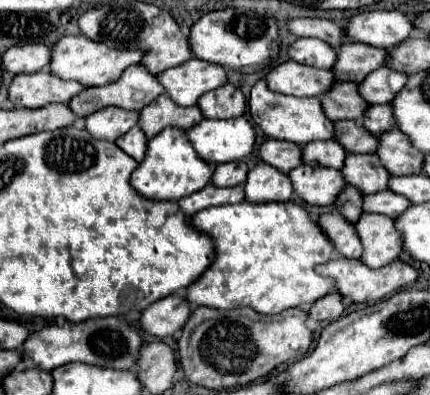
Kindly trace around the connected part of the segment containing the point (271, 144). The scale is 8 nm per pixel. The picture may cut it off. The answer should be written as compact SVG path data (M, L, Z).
M267 138L259 146L259 160L277 168L279 172L289 172L291 168L301 166L301 146Z

